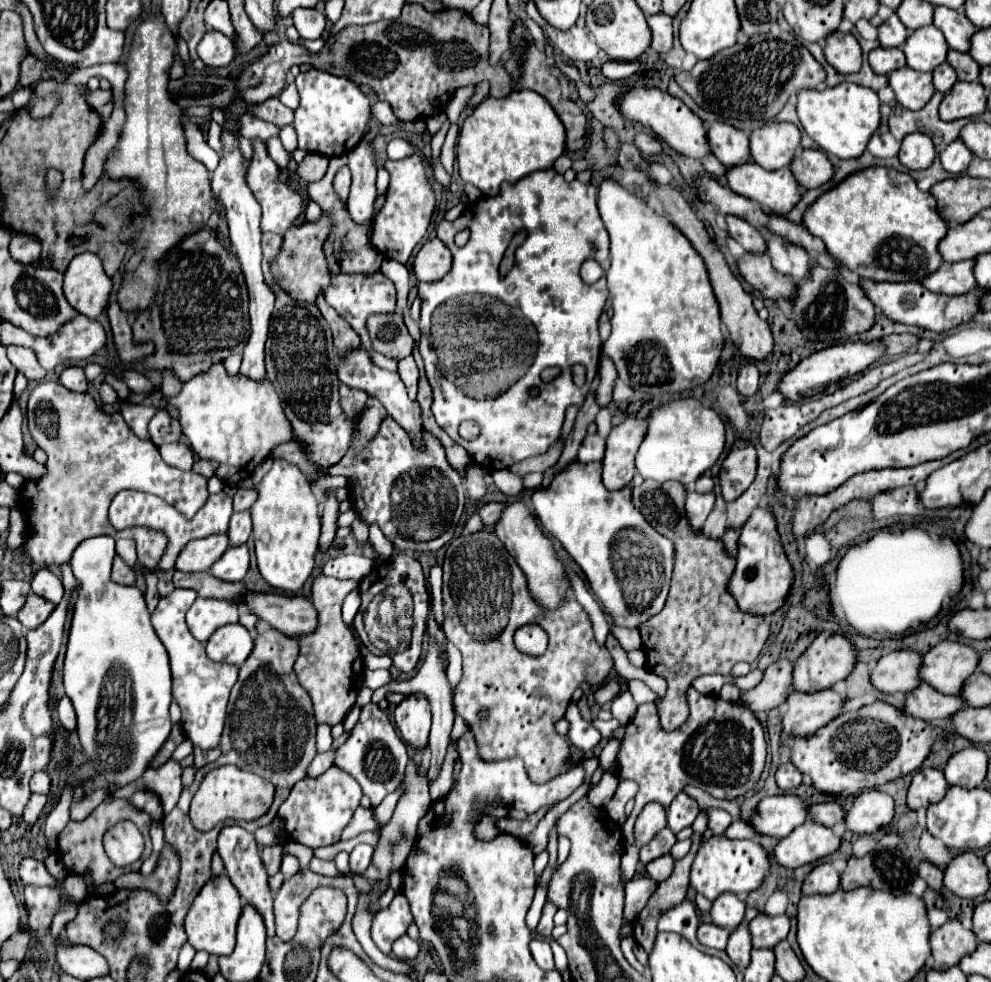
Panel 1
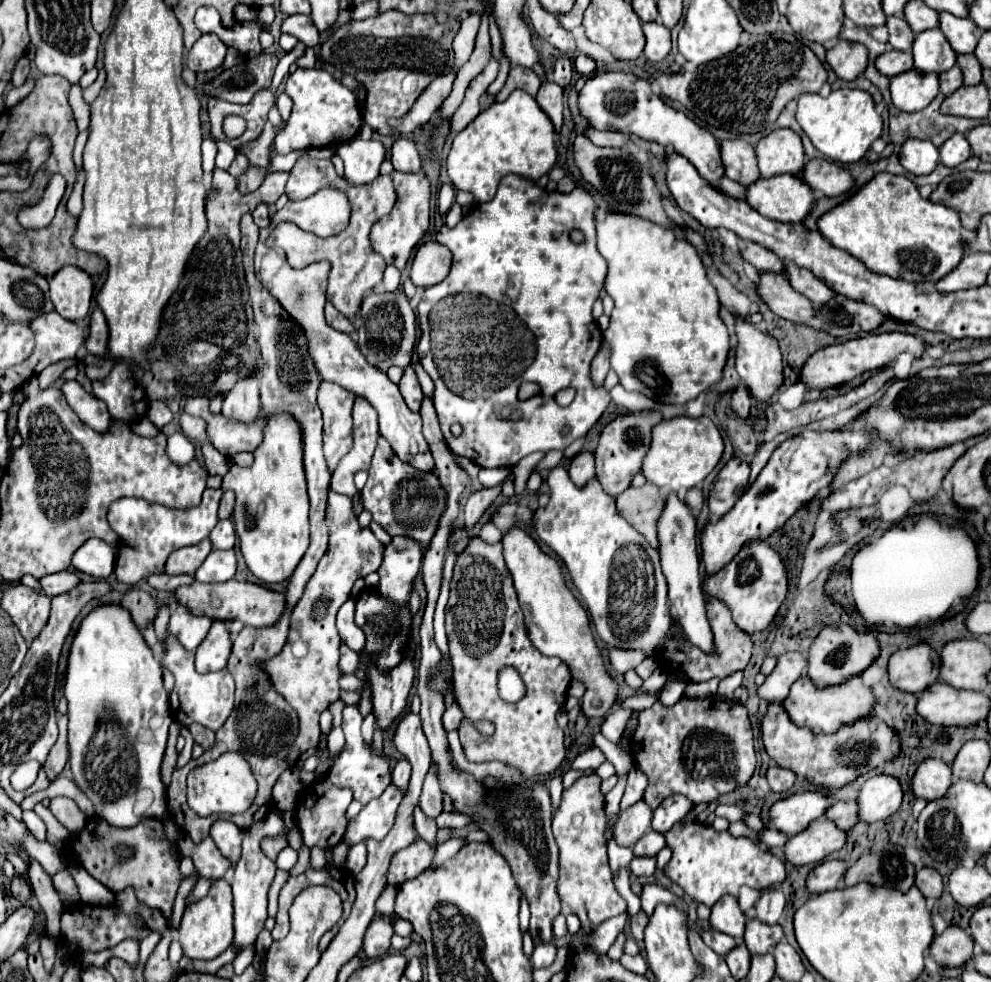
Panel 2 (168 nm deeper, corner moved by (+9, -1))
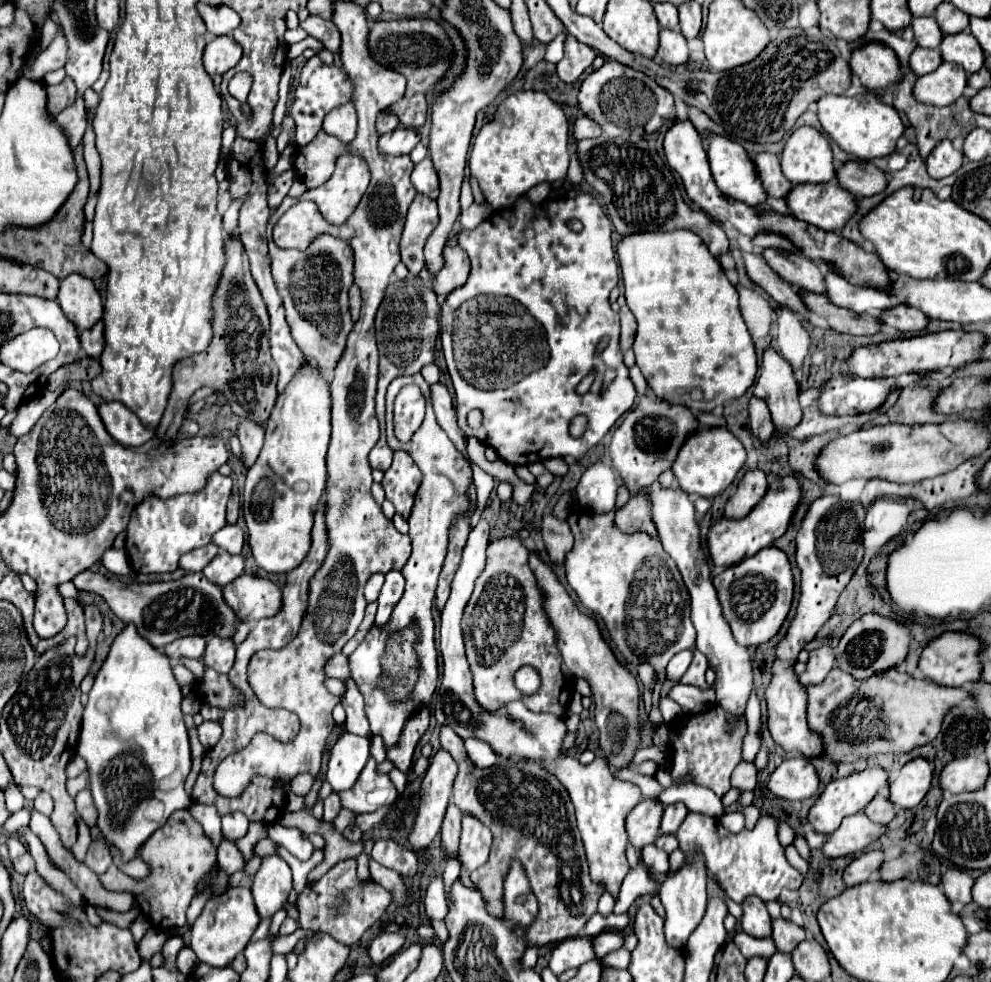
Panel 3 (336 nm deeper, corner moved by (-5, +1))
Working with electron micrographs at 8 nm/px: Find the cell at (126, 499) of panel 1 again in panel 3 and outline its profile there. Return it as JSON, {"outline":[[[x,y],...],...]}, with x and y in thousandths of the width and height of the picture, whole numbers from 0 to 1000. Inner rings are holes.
{"outline":[[[216,482],[204,502],[180,504],[174,508],[151,506],[135,516],[127,541],[127,563],[137,584],[174,584],[180,579],[180,569],[214,551],[214,545],[228,535],[228,510],[234,502],[234,486]]]}

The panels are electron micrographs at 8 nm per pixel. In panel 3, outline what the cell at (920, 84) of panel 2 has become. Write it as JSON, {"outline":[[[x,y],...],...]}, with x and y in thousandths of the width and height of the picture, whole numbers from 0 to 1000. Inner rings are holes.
{"outline":[[[951,64],[945,72],[926,78],[922,87],[922,101],[932,107],[953,109],[963,105],[973,89],[975,89],[977,74],[963,64]]]}

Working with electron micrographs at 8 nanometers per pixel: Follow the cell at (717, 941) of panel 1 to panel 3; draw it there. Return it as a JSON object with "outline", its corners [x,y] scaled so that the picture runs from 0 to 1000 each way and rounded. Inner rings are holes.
{"outline":[[[743,950],[741,952],[741,962],[745,962],[747,970],[757,977],[757,975],[777,975],[783,970],[783,964],[781,964],[781,958],[777,958],[777,954],[771,954],[771,956],[763,956],[763,954],[757,954],[753,950]]]}

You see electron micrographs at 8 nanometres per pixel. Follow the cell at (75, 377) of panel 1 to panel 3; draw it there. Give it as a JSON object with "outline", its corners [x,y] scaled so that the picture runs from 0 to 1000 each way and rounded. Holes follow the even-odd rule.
{"outline":[[[109,408],[99,414],[101,425],[109,441],[127,455],[139,455],[155,445],[157,437],[151,437],[139,429],[139,425],[119,408]]]}

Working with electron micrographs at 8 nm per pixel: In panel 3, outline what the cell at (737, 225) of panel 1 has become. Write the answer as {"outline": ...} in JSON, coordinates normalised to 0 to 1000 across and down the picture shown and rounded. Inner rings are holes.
{"outline":[[[771,254],[769,260],[773,268],[797,290],[821,298],[831,298],[829,276],[819,264],[813,264],[807,258],[797,258],[787,254]]]}

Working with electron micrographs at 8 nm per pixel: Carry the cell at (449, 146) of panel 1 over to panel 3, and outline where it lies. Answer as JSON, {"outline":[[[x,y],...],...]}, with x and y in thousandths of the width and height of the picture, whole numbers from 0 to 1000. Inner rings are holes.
{"outline":[[[577,154],[577,158],[575,158],[573,182],[575,182],[575,186],[579,186],[579,188],[583,188],[583,186],[587,184],[587,170],[585,170],[585,164],[583,164],[583,158],[581,158],[581,154]]]}

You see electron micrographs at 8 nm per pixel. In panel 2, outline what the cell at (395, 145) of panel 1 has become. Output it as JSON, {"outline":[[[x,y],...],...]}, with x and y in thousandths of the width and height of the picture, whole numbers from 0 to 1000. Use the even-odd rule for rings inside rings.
{"outline":[[[404,141],[394,153],[394,163],[398,172],[404,176],[420,176],[424,174],[424,160],[420,148],[414,142]]]}

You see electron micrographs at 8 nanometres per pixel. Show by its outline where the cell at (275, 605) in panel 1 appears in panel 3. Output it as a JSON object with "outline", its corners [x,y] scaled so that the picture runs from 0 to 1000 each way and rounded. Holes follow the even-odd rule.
{"outline":[[[242,586],[232,596],[226,596],[224,608],[244,632],[276,628],[285,620],[285,602],[281,596],[256,586]]]}

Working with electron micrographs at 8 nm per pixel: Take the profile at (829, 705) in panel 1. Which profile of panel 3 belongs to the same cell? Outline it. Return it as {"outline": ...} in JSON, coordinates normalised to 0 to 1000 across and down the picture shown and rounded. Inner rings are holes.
{"outline":[[[842,679],[827,698],[817,698],[813,706],[815,738],[831,751],[831,759],[836,763],[834,771],[844,777],[874,773],[886,767],[916,767],[922,761],[934,759],[947,748],[955,724],[969,714],[979,712],[975,702],[924,693],[902,681],[884,685],[874,693],[864,693]],[[862,716],[864,720],[860,720]],[[856,722],[860,722],[860,732],[856,728],[852,734],[852,726]]]}

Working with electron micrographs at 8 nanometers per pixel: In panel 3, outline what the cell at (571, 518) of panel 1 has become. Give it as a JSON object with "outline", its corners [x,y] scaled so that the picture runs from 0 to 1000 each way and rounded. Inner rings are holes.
{"outline":[[[632,496],[624,498],[622,514],[616,522],[597,522],[597,541],[591,541],[591,531],[585,531],[583,522],[575,522],[571,529],[575,535],[575,541],[579,545],[579,557],[571,563],[571,590],[575,598],[583,604],[587,616],[599,624],[605,626],[609,636],[616,643],[618,653],[622,655],[624,663],[632,669],[636,675],[648,675],[654,673],[664,683],[664,702],[670,696],[670,681],[672,675],[686,663],[696,661],[702,651],[702,643],[696,632],[696,608],[692,602],[692,596],[688,594],[686,581],[678,567],[668,559],[668,553],[654,543],[628,543],[620,535],[620,522],[632,514],[636,508],[636,502]]]}

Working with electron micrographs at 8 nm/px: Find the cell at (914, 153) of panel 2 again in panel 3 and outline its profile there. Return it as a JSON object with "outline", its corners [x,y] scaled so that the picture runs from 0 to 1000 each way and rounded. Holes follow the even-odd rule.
{"outline":[[[957,142],[949,144],[934,162],[936,178],[942,182],[961,178],[971,168],[971,160],[973,160],[971,154],[965,154]]]}

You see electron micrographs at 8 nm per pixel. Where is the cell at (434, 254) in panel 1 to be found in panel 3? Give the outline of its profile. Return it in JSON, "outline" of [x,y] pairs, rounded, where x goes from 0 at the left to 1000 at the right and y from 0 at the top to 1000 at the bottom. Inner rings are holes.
{"outline":[[[450,249],[446,260],[448,260],[448,272],[436,284],[436,292],[442,302],[450,302],[456,294],[468,290],[474,276],[472,260],[464,252]]]}

